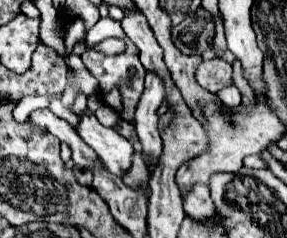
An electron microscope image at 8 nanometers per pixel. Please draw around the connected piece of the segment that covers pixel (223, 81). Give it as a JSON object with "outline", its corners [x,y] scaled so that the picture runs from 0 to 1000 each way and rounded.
{"outline":[[[756,239],[707,256],[679,290],[679,332],[707,374],[756,391],[763,374],[805,357],[805,273],[777,248],[756,248]]]}

